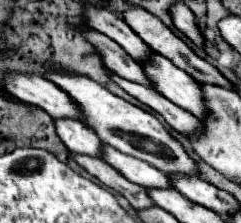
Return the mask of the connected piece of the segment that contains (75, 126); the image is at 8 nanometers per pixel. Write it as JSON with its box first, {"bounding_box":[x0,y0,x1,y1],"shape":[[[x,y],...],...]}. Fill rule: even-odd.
{"bounding_box":[56,119,104,159],"shape":[[[56,119],[56,133],[68,151],[102,159],[104,143],[92,129],[86,127],[86,123],[76,119]]]}

